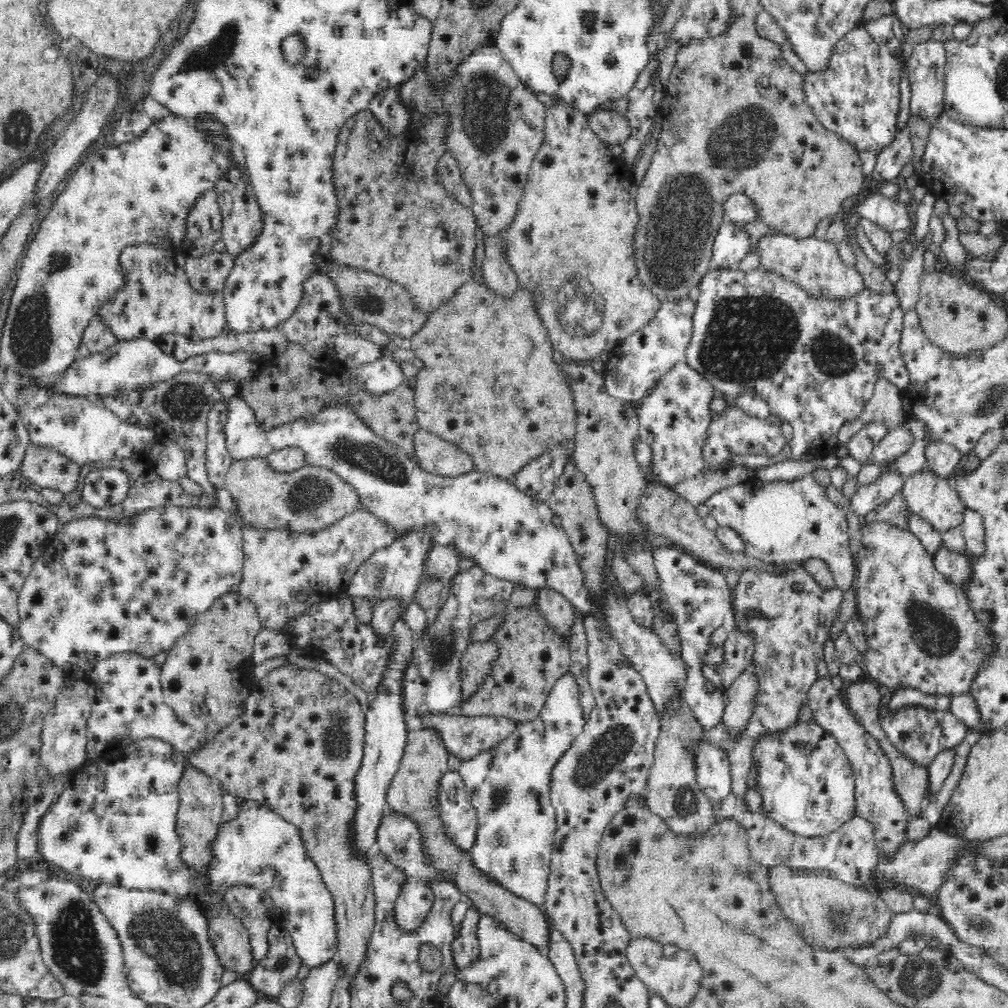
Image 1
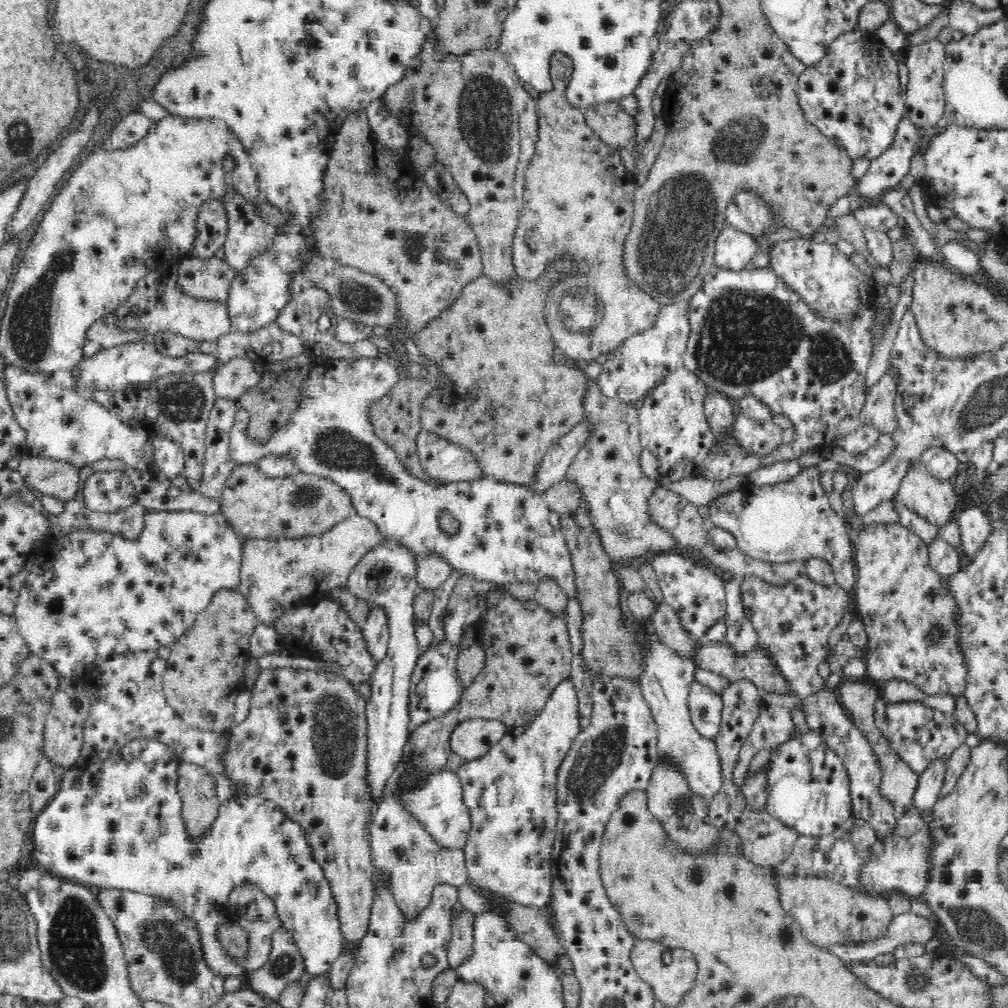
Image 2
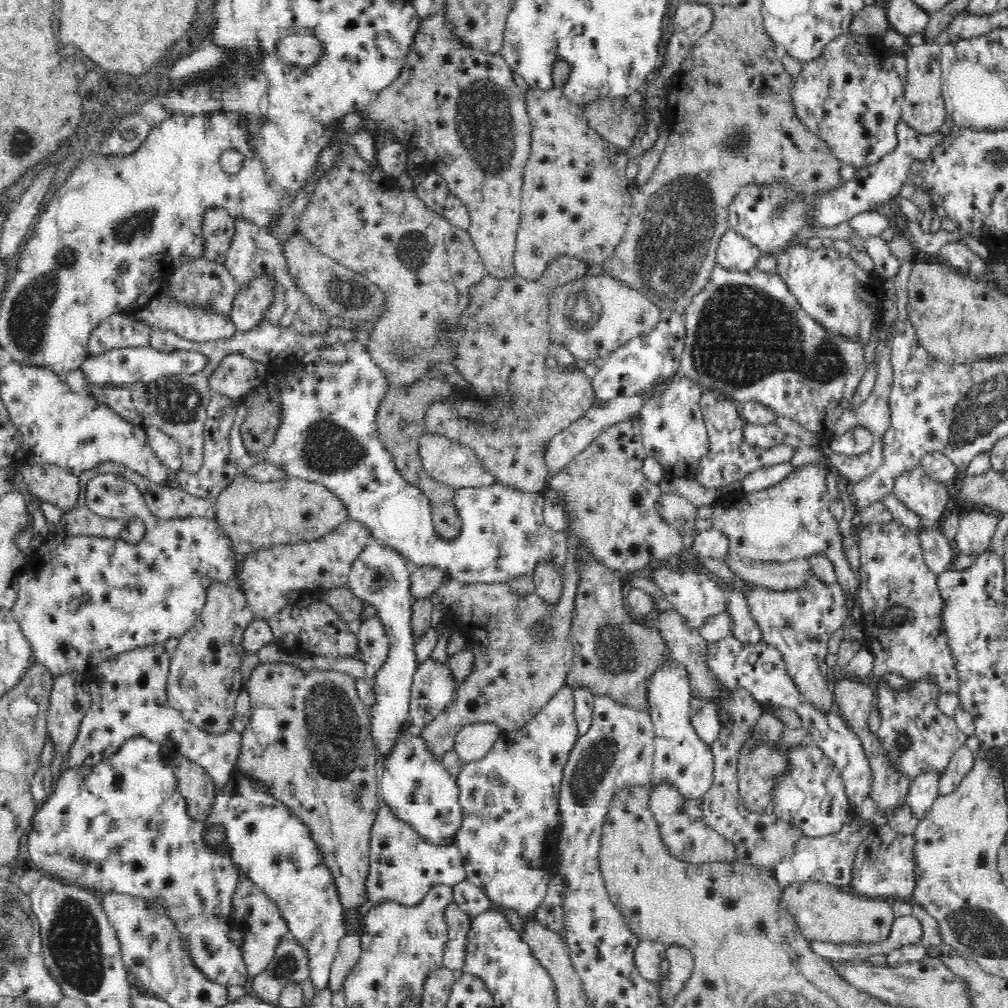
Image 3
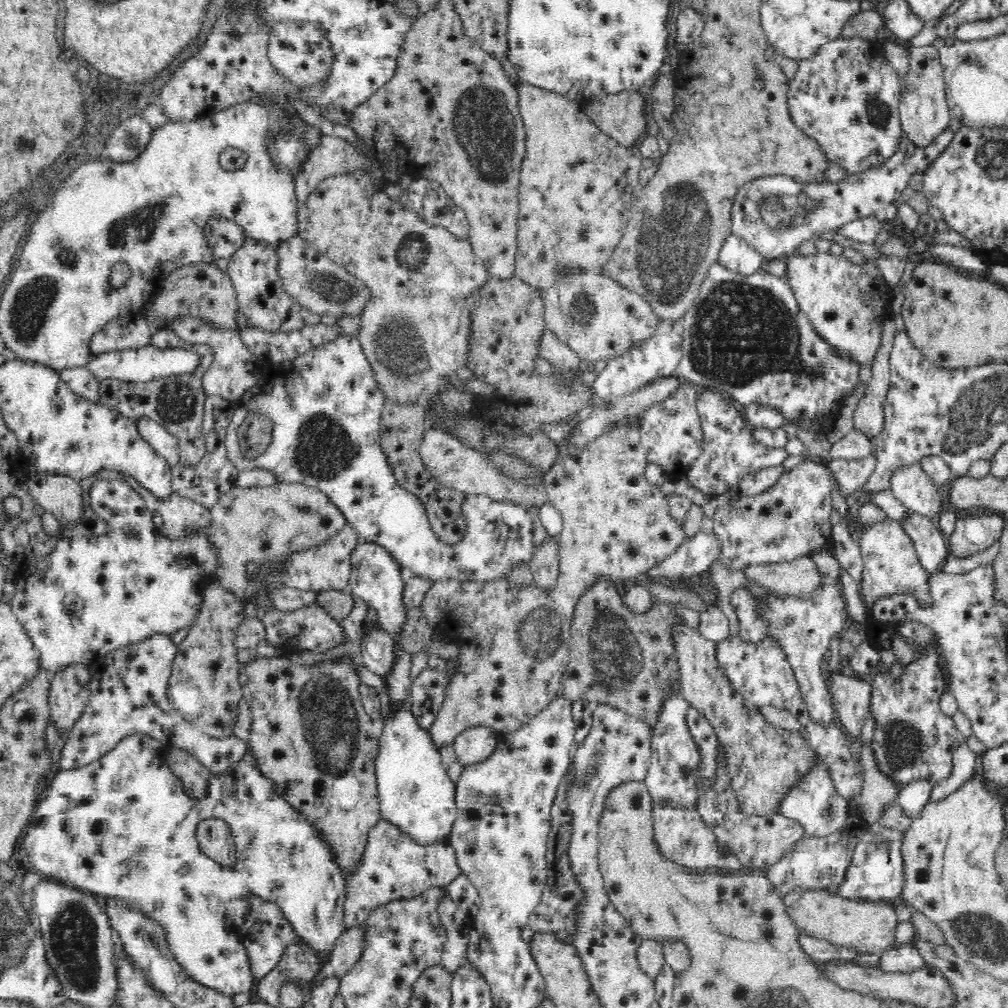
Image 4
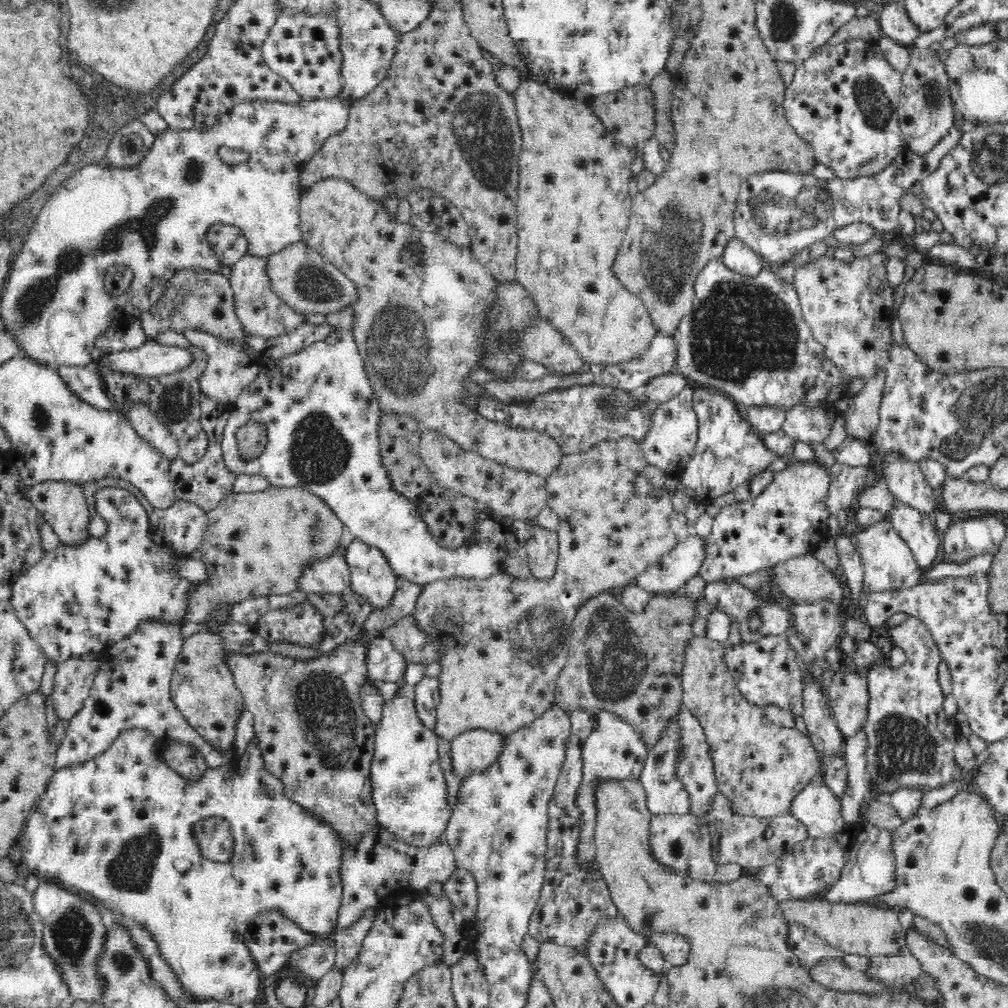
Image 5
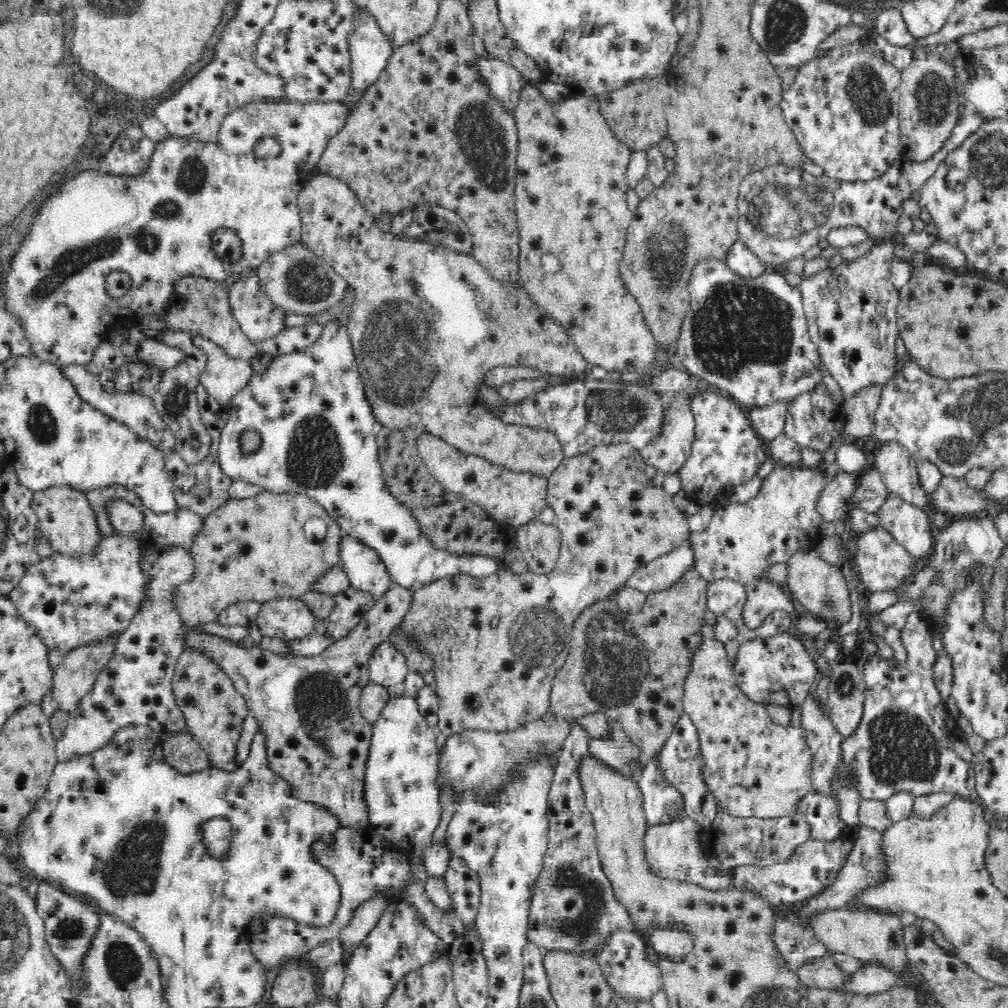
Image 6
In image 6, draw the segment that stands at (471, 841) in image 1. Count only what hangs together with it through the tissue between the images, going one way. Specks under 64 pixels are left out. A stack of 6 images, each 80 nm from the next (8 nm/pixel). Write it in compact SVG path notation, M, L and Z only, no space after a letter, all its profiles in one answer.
M402 696L388 699L371 731L372 744L364 772L369 828L404 849L423 850L434 842L434 832L442 822L437 730L425 722L416 699Z

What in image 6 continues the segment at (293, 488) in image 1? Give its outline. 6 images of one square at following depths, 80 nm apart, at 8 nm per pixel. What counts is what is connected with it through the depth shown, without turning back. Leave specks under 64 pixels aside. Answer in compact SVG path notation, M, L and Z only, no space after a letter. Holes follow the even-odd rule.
M262 490L251 497L229 497L229 499L224 501L224 504L221 504L214 512L208 513L208 516L204 520L204 527L199 533L199 538L194 542L194 546L192 546L192 550L190 550L194 559L196 559L196 576L194 576L192 580L188 580L188 582L184 582L175 588L175 593L173 594L175 608L178 610L183 624L188 626L188 628L194 628L196 625L216 622L218 616L224 612L224 609L235 602L257 601L263 604L265 601L282 597L300 598L301 595L310 591L309 584L312 581L315 581L328 567L340 563L340 541L342 541L343 538L344 534L341 533L341 527L336 520L330 516L330 513L328 513L318 501L315 501L304 492L284 491L278 493ZM314 518L320 518L320 520L324 522L324 530L326 530L326 532L324 532L322 538L310 540L310 538L306 536L306 524L308 524L308 520L314 520Z

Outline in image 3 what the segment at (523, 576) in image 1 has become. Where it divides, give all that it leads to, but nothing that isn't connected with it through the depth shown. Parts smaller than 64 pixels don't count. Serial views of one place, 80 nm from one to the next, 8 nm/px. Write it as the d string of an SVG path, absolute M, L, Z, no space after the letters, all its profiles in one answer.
M354 340L348 344L316 348L298 360L291 382L283 389L283 424L264 452L244 454L241 427L248 406L240 404L229 440L229 461L233 461L240 470L254 467L260 460L274 462L287 469L287 476L316 481L331 488L346 503L351 518L368 526L373 539L382 540L402 553L412 567L438 565L448 579L472 584L509 583L512 578L533 576L541 563L555 568L561 577L566 576L569 542L563 531L555 532L545 523L544 504L547 500L543 493L524 491L497 481L489 485L453 488L451 501L461 520L461 533L454 540L445 540L437 533L432 520L433 498L414 484L411 477L399 472L393 457L378 437L376 412L391 388L390 379L388 372L364 348L358 340Z

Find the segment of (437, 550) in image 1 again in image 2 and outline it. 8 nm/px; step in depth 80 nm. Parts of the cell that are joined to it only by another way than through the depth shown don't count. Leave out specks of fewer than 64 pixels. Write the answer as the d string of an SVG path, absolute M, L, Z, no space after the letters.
M428 553L418 558L418 586L437 589L452 574L452 563L440 553Z

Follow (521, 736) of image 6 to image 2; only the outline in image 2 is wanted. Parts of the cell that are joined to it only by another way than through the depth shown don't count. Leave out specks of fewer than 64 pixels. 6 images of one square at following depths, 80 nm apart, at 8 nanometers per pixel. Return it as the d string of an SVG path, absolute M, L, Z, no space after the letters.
M475 718L458 721L449 734L449 748L463 761L474 760L504 738L511 728L500 720Z

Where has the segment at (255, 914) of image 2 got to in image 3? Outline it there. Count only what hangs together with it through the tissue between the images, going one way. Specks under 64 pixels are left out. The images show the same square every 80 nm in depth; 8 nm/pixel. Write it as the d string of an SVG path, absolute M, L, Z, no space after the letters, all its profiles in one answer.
M246 877L240 880L232 895L232 917L234 917L233 924L245 932L245 942L241 954L247 974L251 977L256 976L268 966L274 957L274 950L276 950L280 938L289 933L287 924L282 919L276 904Z

